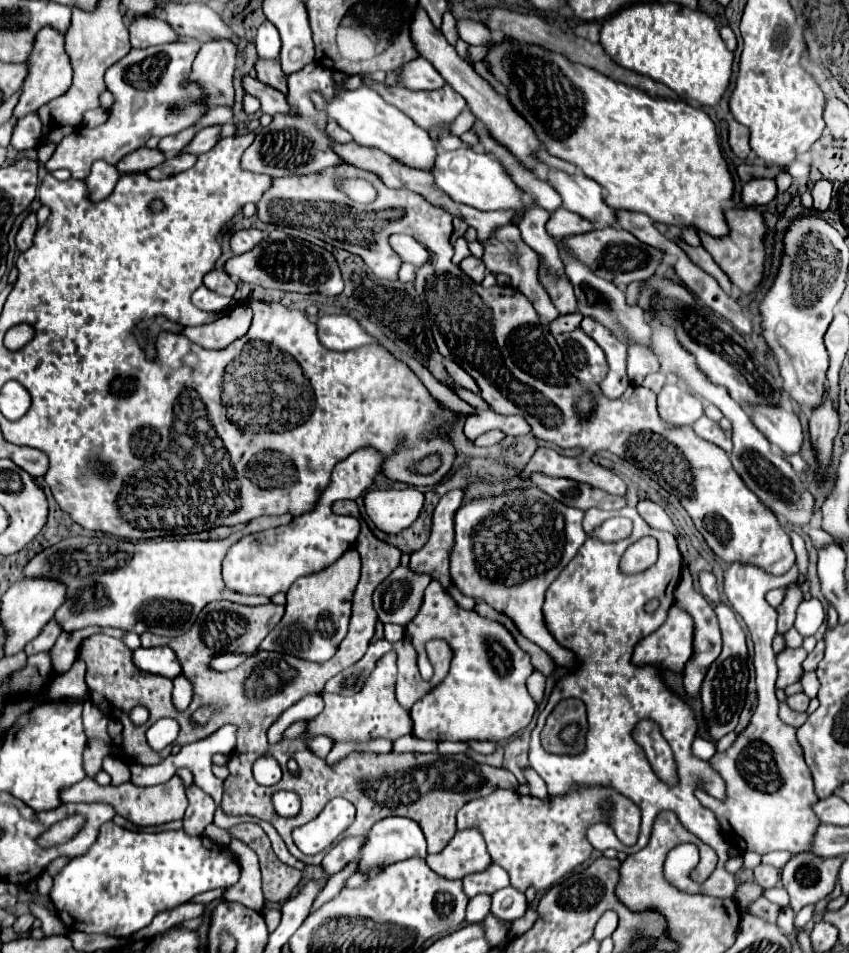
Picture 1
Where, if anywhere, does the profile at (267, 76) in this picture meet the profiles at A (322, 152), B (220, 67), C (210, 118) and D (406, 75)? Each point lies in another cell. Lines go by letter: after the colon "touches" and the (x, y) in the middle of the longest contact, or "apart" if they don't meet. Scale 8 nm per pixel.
A: touches (286, 85)
B: apart
C: apart
D: apart

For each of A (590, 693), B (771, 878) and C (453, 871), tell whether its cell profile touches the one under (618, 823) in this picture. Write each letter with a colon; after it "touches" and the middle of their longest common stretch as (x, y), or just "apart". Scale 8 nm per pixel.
A: touches (611, 826)
B: apart
C: touches (483, 840)

